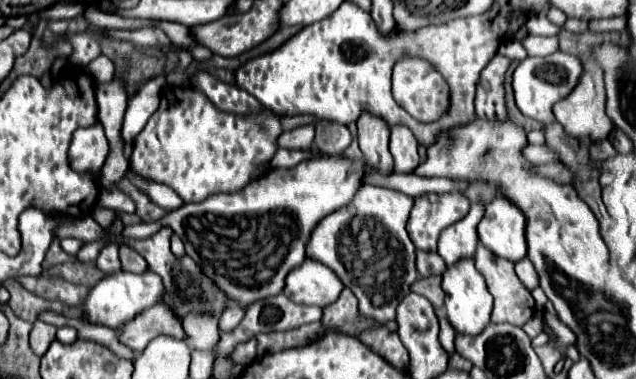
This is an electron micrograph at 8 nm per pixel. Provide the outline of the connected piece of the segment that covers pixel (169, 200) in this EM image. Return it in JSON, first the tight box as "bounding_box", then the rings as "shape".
{"bounding_box":[127,173,183,211],"shape":[[[129,173],[127,177],[129,177],[129,181],[131,181],[133,185],[137,185],[141,191],[145,191],[145,193],[151,197],[153,203],[157,203],[157,205],[163,207],[165,211],[173,211],[173,209],[177,209],[179,205],[183,205],[183,199],[181,199],[171,187],[161,185],[161,183],[155,183],[155,181],[147,181],[147,179],[143,179],[143,177],[135,175],[135,173]]]}

